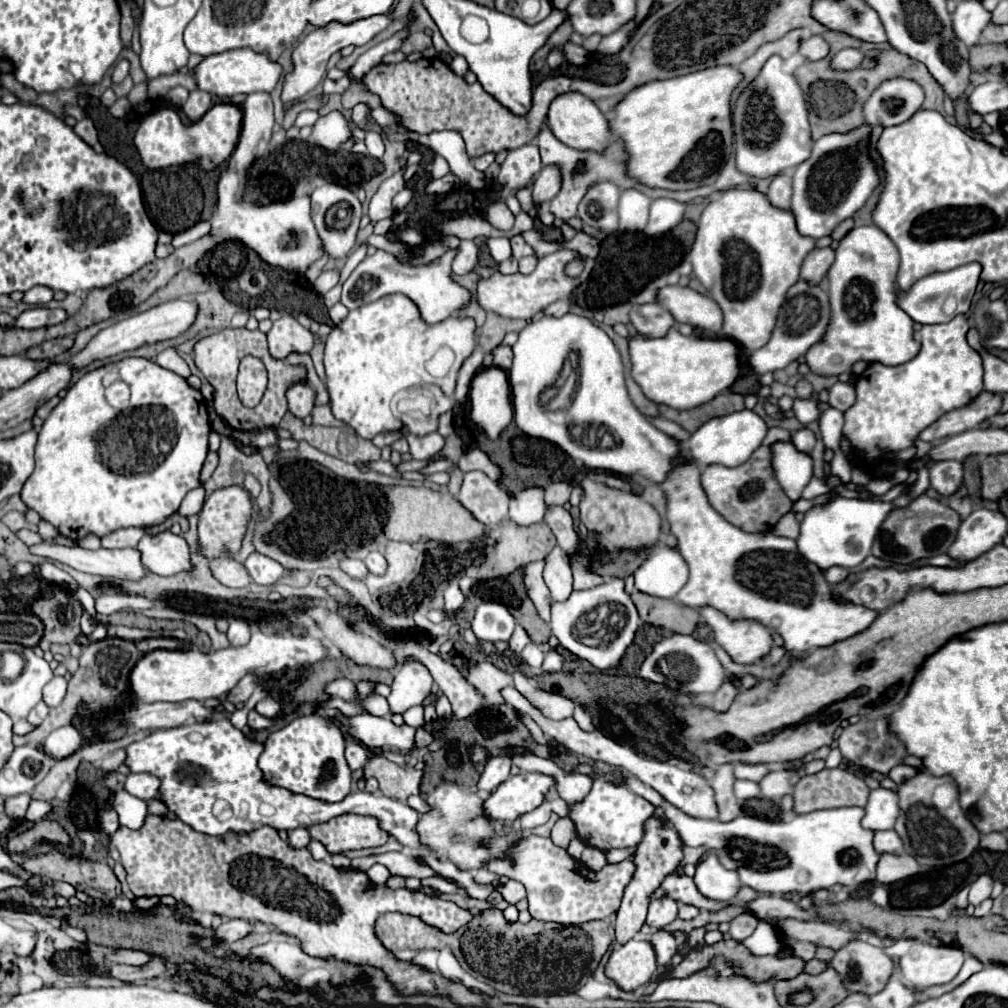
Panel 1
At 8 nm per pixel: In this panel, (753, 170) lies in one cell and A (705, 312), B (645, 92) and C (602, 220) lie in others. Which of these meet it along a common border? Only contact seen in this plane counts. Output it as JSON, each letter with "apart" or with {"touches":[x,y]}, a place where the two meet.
{"A":"apart","B":{"touches":[732,130]},"C":"apart"}

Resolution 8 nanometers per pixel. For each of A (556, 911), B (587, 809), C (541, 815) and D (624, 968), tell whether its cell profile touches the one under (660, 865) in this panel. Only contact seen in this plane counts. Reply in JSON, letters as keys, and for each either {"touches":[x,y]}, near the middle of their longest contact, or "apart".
{"A":{"touches":[627,885]},"B":{"touches":[643,827]},"C":"apart","D":{"touches":[623,943]}}

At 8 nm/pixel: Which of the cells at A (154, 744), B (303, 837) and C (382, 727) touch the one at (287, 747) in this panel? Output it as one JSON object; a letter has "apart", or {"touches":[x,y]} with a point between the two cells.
{"A":{"touches":[290,790]},"B":"apart","C":{"touches":[340,726]}}

